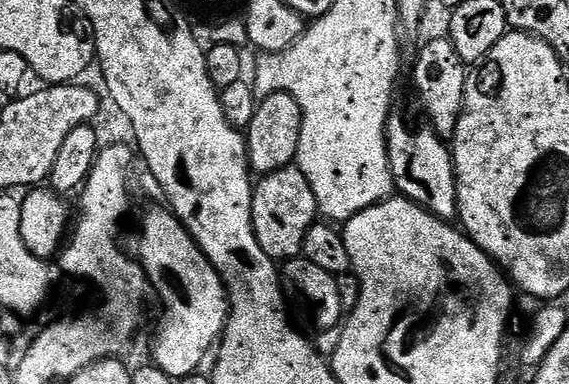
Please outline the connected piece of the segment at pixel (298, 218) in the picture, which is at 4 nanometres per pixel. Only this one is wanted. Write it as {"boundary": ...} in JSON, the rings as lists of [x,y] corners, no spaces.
{"boundary":[[[292,164],[272,174],[262,175],[258,179],[251,195],[251,211],[253,212],[253,232],[257,236],[257,244],[261,244],[261,248],[271,258],[286,260],[302,255],[305,232],[309,232],[311,225],[317,221],[319,205],[313,196],[313,188],[309,188],[309,180],[305,180],[298,165]]]}

